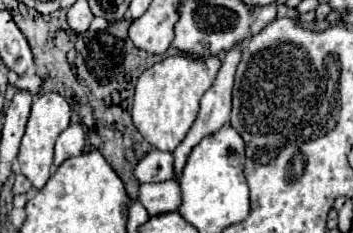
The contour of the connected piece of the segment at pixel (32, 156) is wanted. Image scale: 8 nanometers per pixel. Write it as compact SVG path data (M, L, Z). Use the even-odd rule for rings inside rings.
M49 92L49 94L41 94L33 100L31 106L31 114L29 114L29 122L27 122L27 130L25 136L21 140L21 148L19 148L19 168L21 174L39 190L45 186L45 182L51 176L51 166L53 166L53 146L55 140L59 138L61 132L65 132L65 128L69 128L69 116L71 116L71 108L67 104L67 100L63 96L59 96L57 92Z

